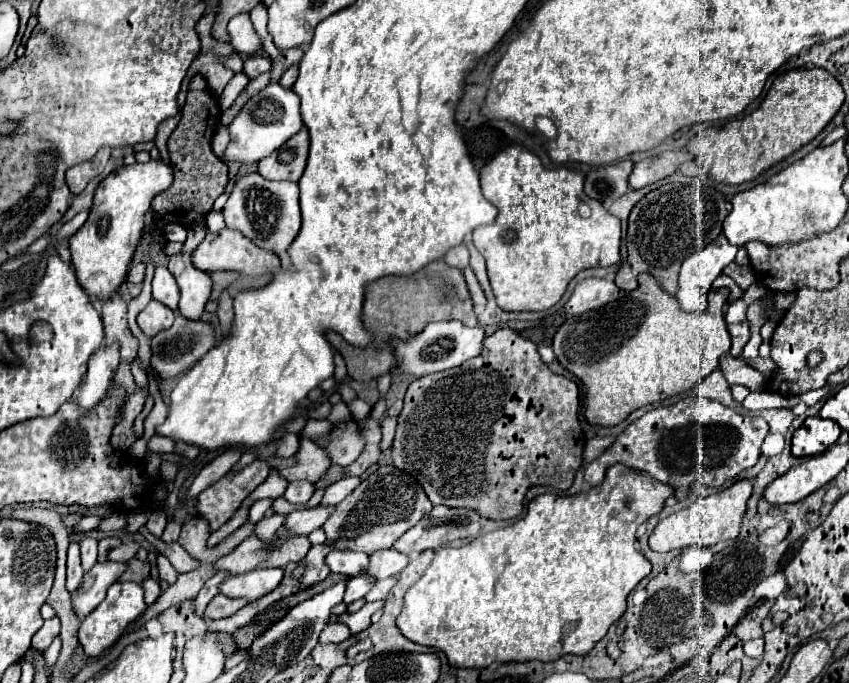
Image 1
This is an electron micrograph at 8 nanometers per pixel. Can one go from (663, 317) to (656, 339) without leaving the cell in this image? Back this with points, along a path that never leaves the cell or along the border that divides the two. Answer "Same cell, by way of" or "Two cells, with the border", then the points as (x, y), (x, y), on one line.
Same cell, by way of (652, 330)

